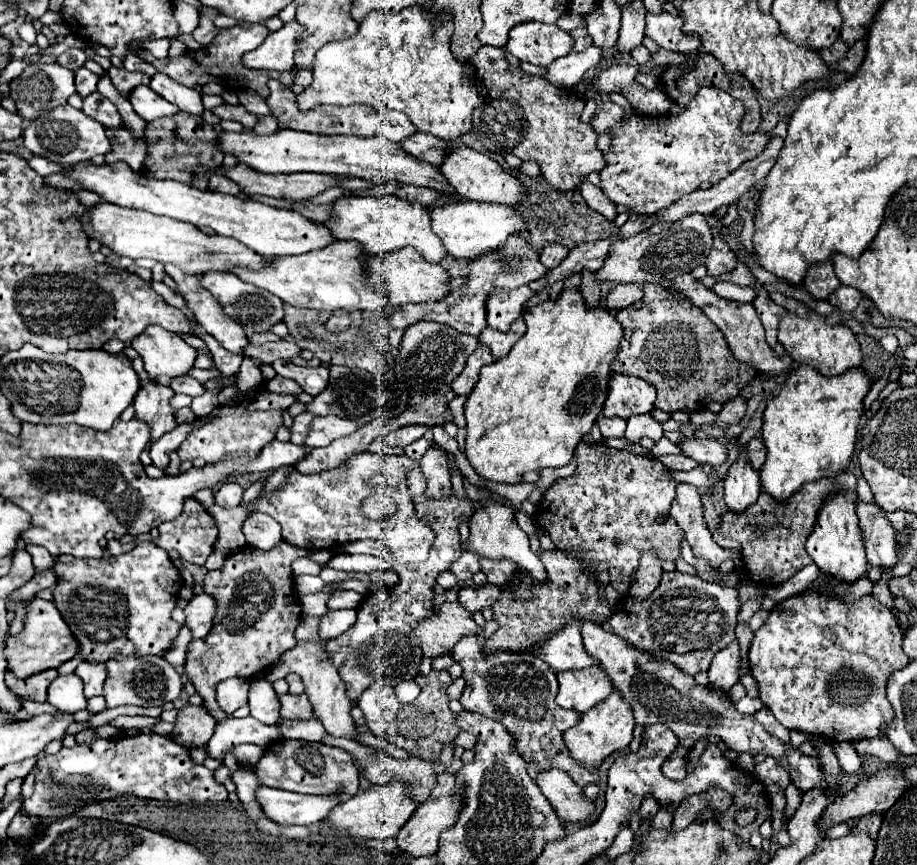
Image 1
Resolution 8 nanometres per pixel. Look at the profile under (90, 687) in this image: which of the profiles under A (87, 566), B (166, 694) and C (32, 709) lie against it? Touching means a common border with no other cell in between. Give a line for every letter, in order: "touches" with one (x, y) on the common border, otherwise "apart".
A: touches (93, 662)
B: touches (105, 678)
C: apart

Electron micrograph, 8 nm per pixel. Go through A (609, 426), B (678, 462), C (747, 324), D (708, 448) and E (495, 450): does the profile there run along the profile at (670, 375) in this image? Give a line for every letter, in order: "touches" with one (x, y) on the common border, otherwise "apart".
A: apart
B: apart
C: touches (721, 332)
D: apart
E: touches (620, 341)

